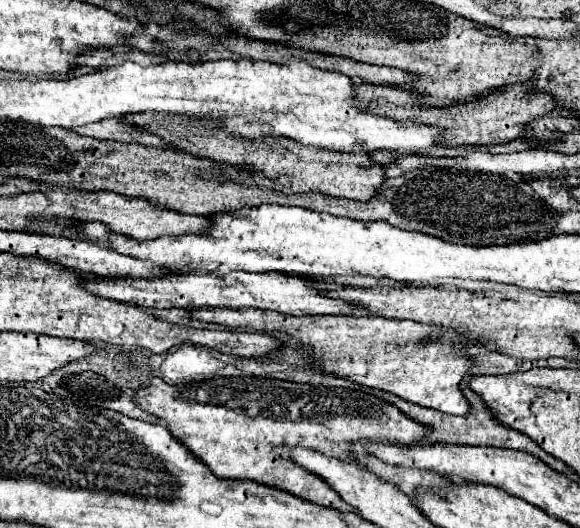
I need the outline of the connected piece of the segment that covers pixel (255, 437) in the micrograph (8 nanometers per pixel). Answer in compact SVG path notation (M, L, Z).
M153 377L149 385L135 393L135 401L149 413L161 417L171 433L217 477L251 479L337 511L353 511L353 507L311 471L297 467L291 459L273 455L273 447L281 447L281 443L285 447L303 445L343 461L357 461L351 451L351 445L357 441L415 445L433 433L431 427L413 423L409 415L401 415L397 407L369 393L265 377L211 377L183 385L169 385Z

